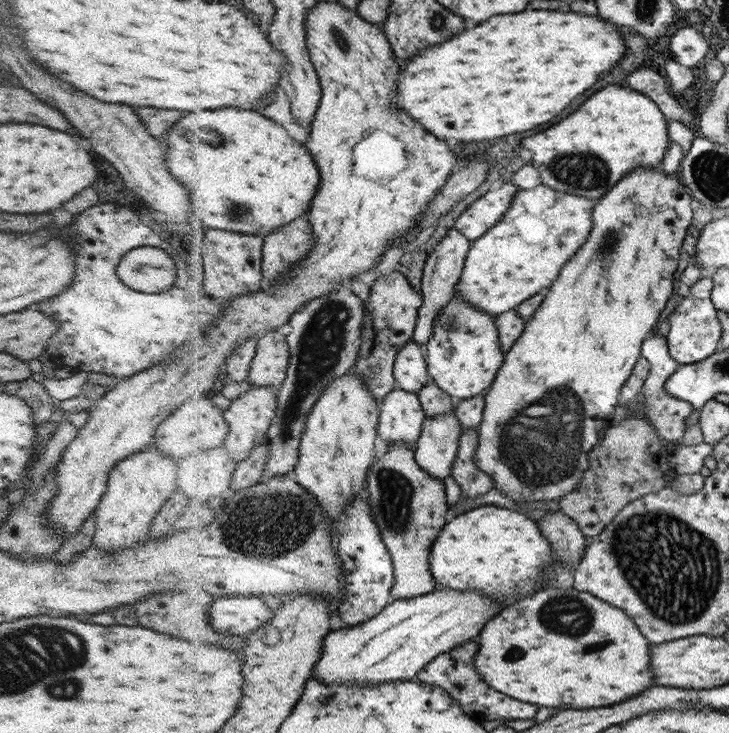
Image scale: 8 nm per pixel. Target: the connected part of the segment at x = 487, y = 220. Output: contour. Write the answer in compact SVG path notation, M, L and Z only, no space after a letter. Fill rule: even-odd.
M510 182L492 187L460 214L453 228L470 242L480 239L506 216L517 192L516 186Z

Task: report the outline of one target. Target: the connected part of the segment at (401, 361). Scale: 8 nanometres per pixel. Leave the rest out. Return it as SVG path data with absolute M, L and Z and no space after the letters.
M413 340L406 345L399 354L395 367L395 377L400 388L419 394L430 384L432 378L427 359L426 348L420 346L418 342Z

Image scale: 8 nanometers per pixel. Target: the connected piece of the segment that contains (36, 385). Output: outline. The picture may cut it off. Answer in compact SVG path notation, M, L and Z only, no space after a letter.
M30 376L26 380L12 381L5 385L8 394L20 396L32 408L36 424L55 418L54 408L57 402L48 395L48 391L42 383L37 382Z

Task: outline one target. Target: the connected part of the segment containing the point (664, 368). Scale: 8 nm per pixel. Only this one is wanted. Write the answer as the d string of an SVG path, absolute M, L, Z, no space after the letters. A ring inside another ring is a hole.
M661 334L653 335L644 341L643 355L649 363L650 371L647 380L644 381L642 393L647 395L647 400L644 401L644 408L640 412L644 413L643 418L648 418L648 422L652 422L658 430L658 436L666 442L666 445L661 445L665 450L671 451L677 441L684 436L686 430L686 418L694 412L694 407L689 402L682 400L672 400L671 395L666 389L667 381L670 380L672 374L679 370L679 364L672 358L668 340L666 336Z

